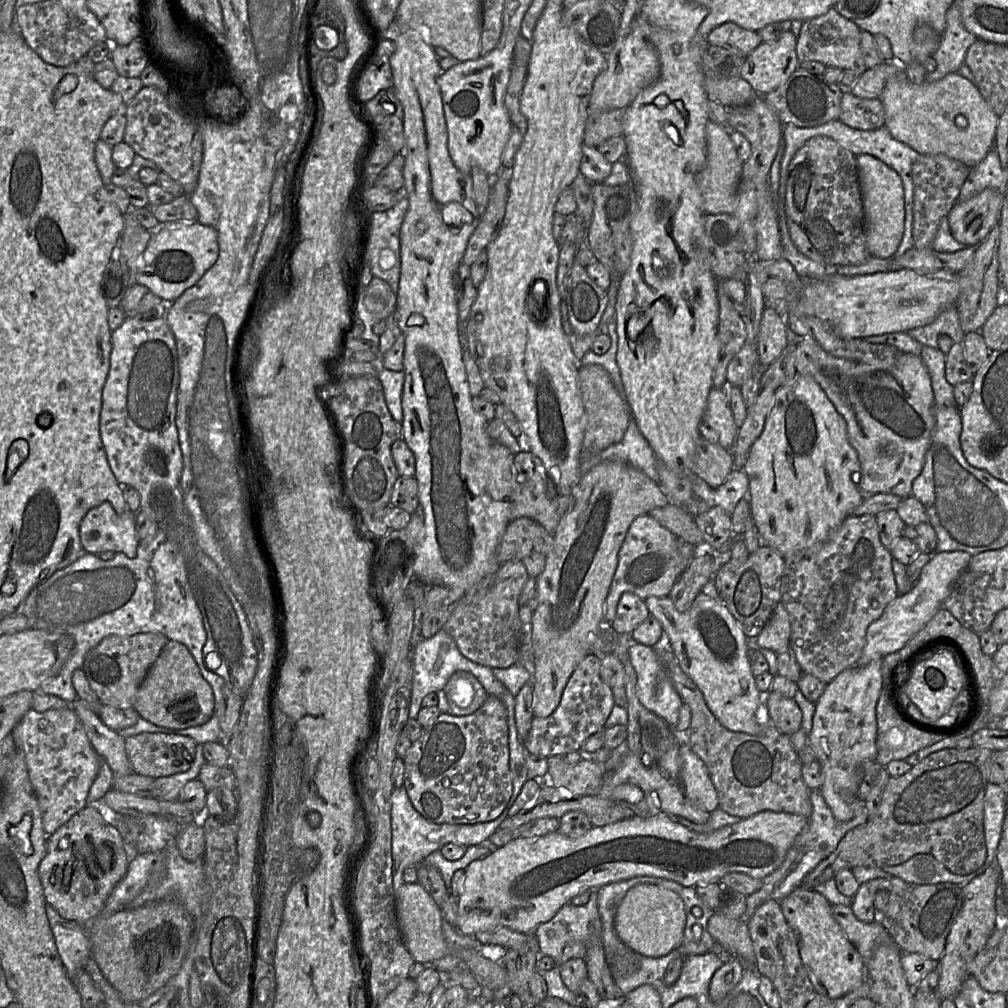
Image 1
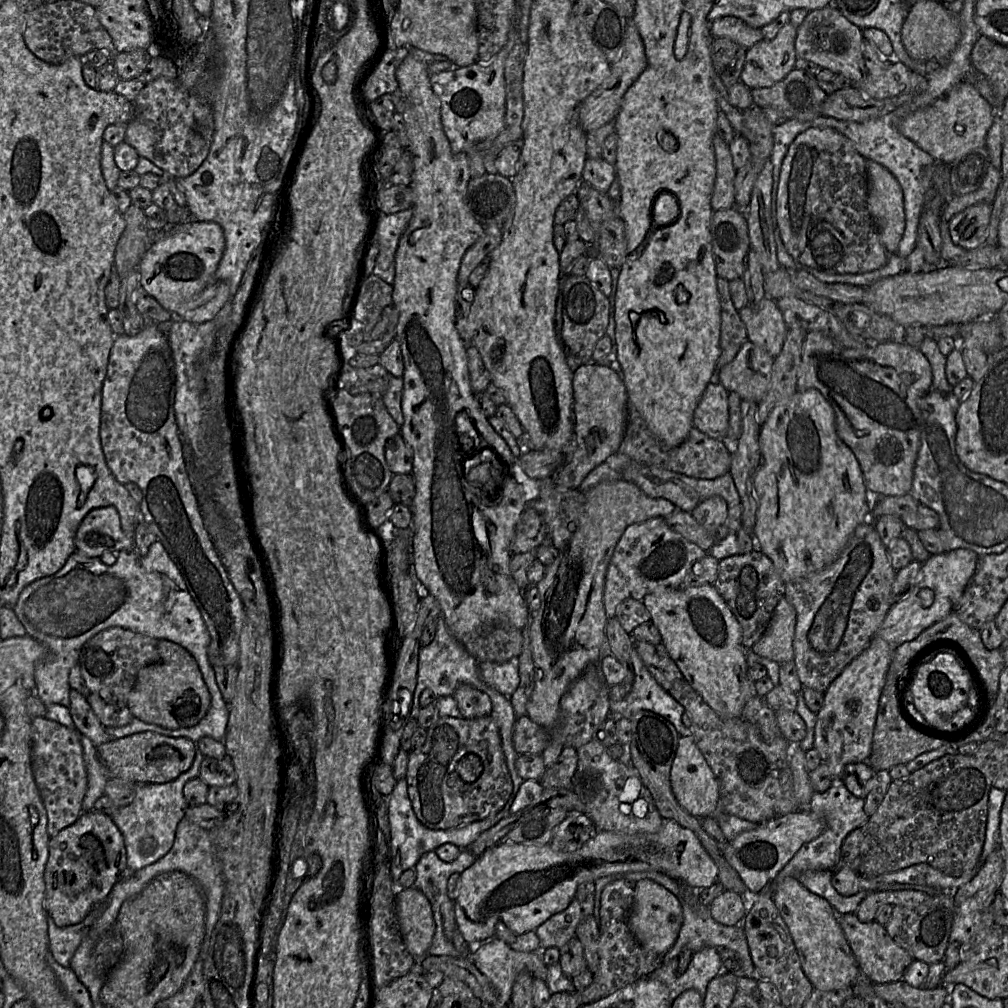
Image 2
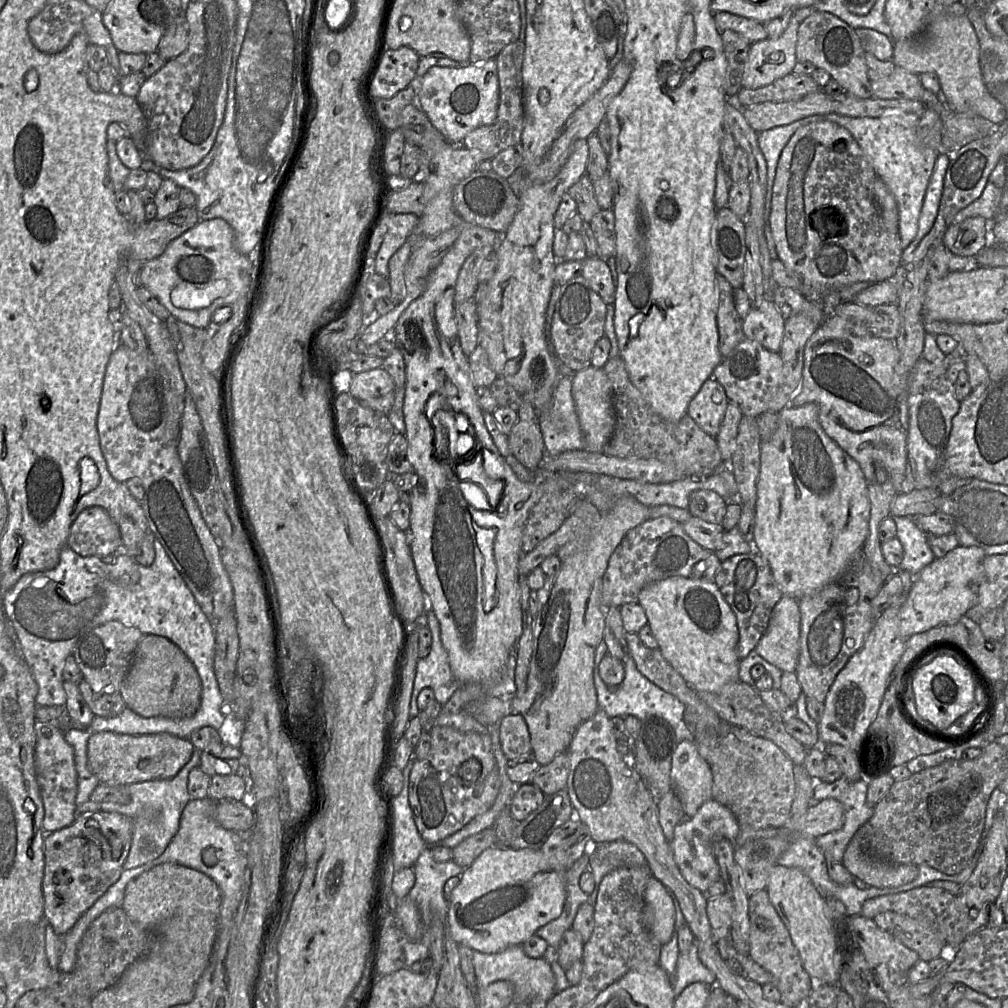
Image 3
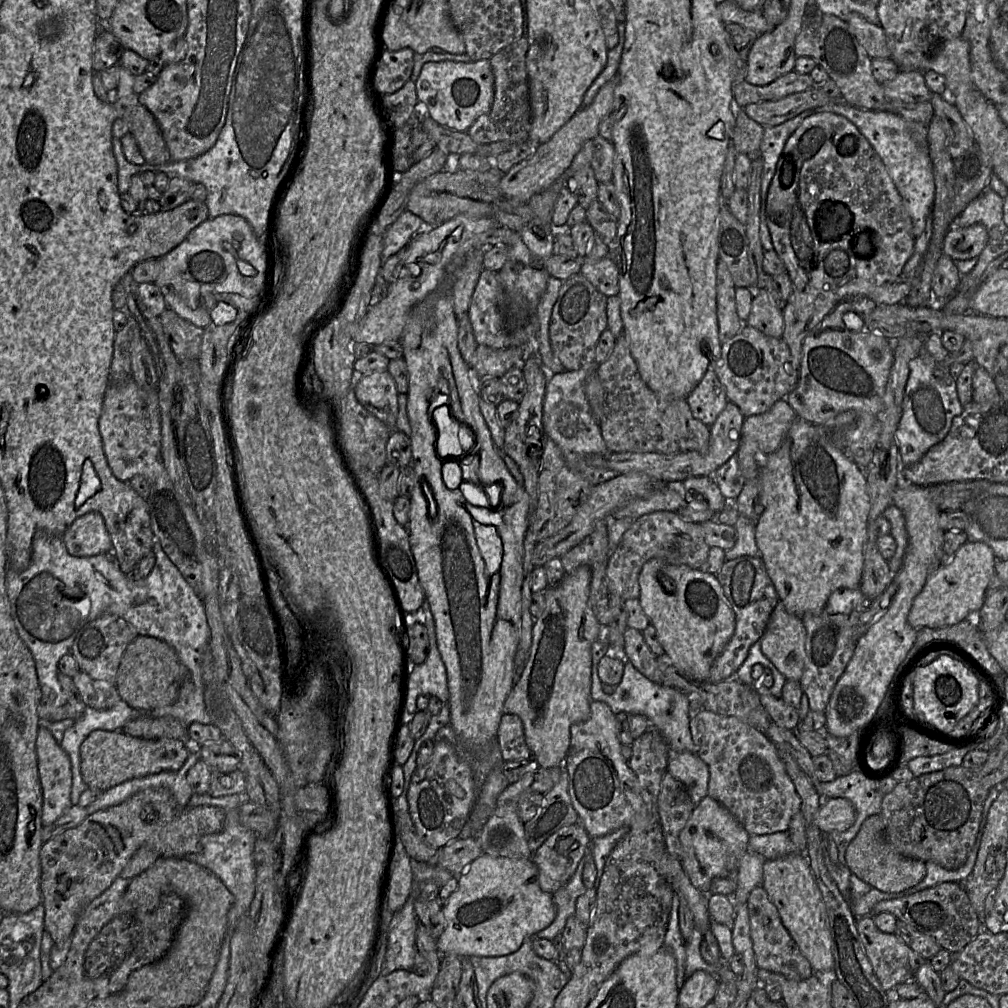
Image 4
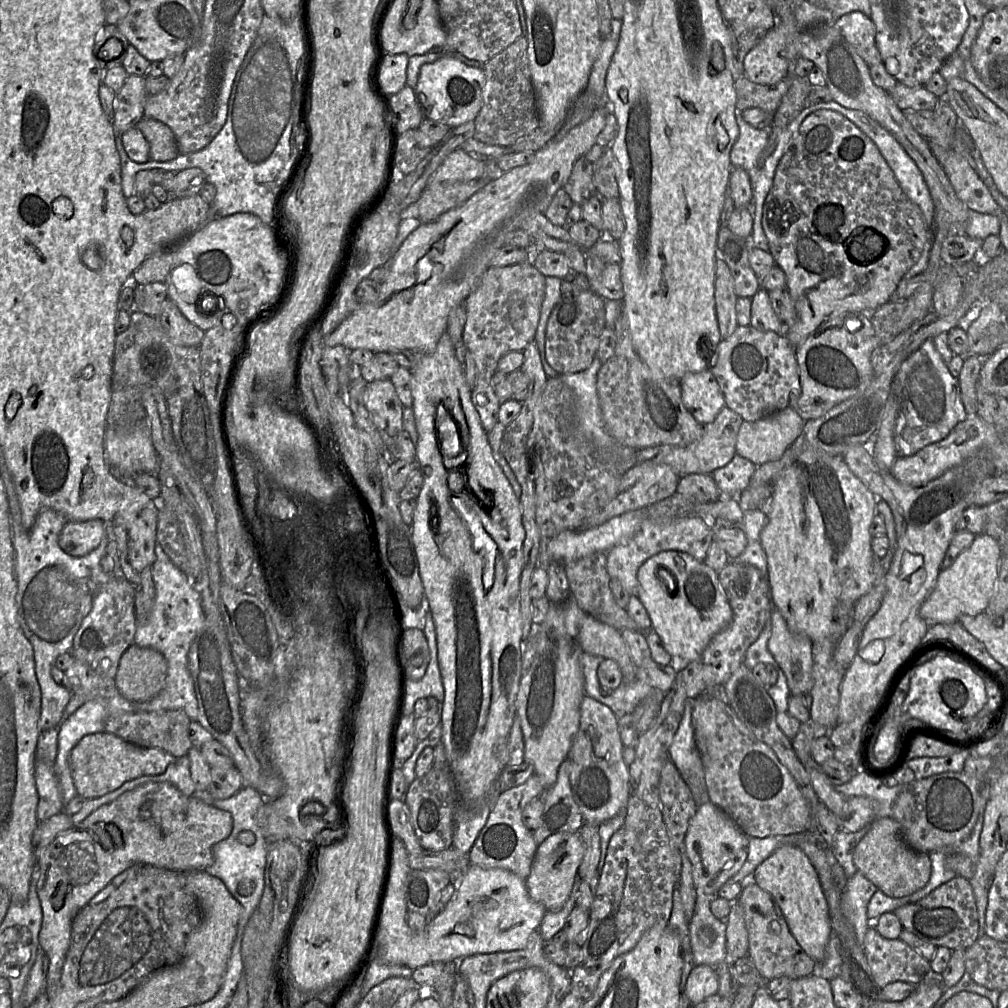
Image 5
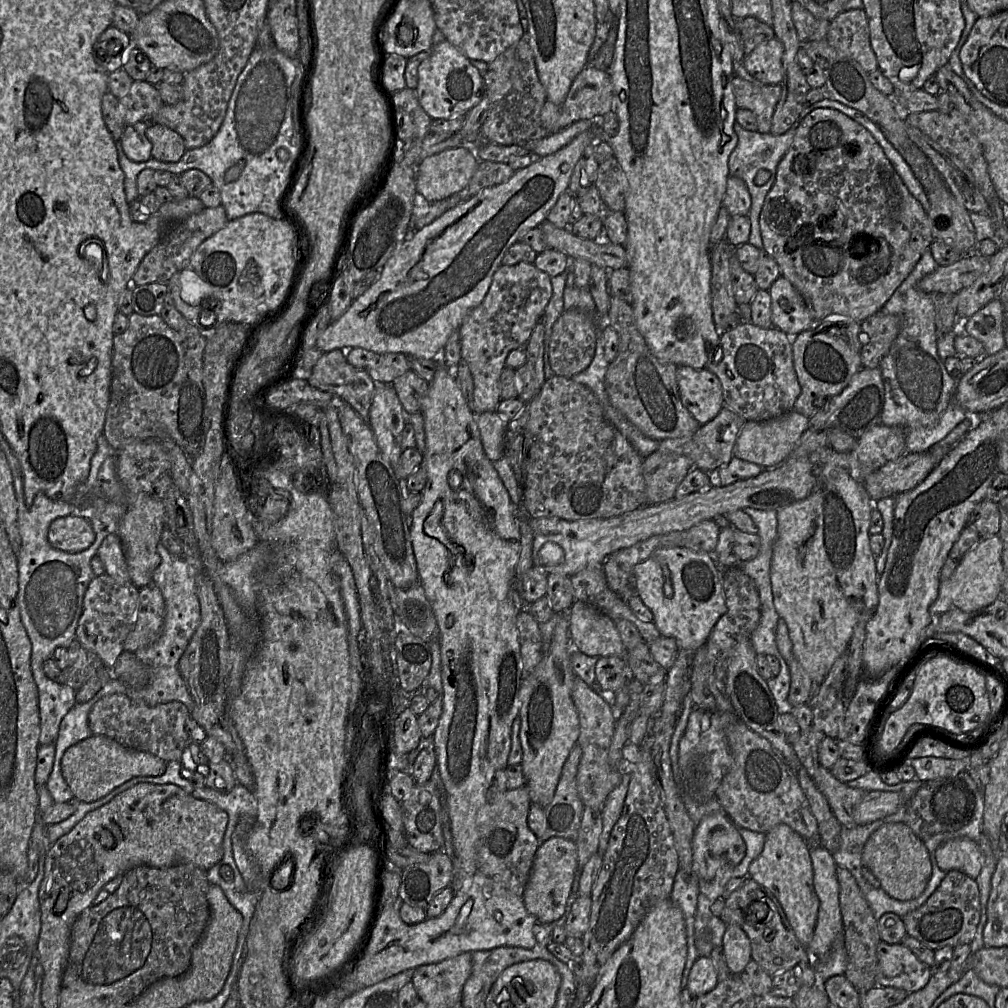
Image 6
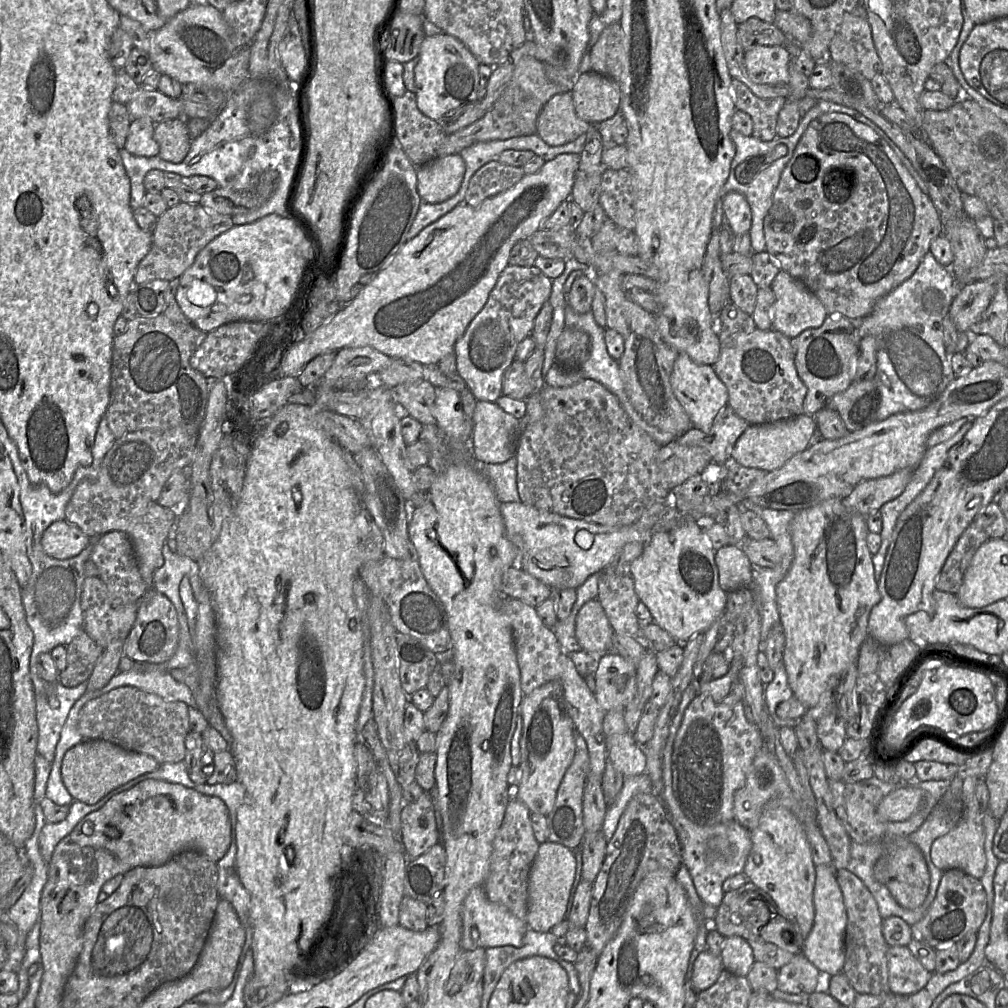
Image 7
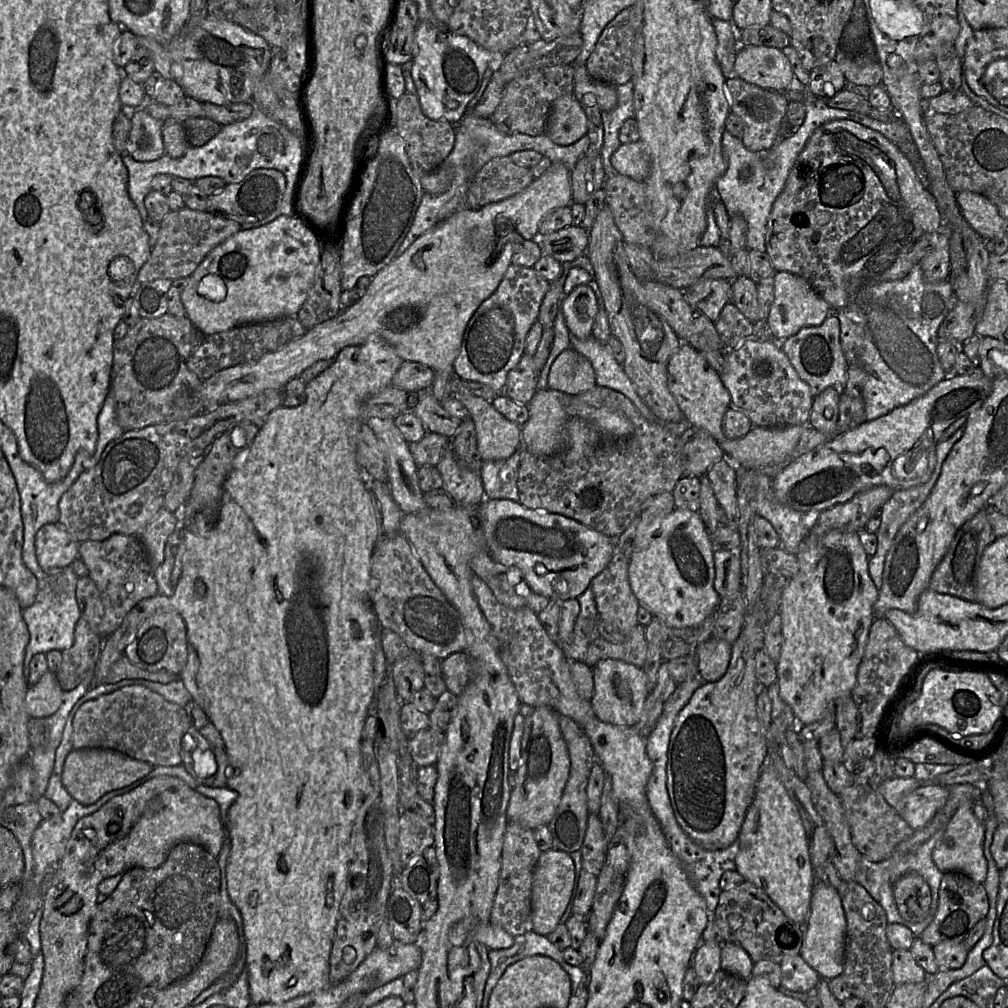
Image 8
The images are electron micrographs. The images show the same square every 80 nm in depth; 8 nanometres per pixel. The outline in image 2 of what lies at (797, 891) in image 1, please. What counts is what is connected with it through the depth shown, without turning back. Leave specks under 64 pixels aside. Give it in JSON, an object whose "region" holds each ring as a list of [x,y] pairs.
{"region":[[[786,877],[776,884],[772,889],[772,898],[790,931],[802,969],[813,988],[835,991],[851,987],[860,968],[831,904],[806,889],[796,877]]]}

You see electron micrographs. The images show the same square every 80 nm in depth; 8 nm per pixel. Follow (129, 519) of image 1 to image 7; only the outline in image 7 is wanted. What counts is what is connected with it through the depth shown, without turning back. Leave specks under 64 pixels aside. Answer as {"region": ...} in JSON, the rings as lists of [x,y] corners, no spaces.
{"region":[[[59,520],[50,524],[41,538],[44,552],[59,560],[77,556],[89,543],[90,537],[66,520]]]}

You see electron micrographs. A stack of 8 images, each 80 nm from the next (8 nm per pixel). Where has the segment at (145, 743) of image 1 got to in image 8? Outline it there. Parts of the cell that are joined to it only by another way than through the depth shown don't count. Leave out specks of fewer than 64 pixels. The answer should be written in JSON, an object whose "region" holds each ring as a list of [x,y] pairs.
{"region":[[[72,749],[65,759],[61,779],[63,786],[74,800],[82,805],[92,805],[105,794],[145,777],[154,767],[148,762],[112,749]]]}

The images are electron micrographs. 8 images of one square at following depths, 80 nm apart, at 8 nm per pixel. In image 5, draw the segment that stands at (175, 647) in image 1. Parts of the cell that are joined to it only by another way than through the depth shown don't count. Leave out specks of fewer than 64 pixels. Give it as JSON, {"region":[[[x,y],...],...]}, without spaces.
{"region":[[[132,644],[120,658],[115,683],[125,699],[147,702],[163,689],[166,676],[167,662],[159,651]]]}

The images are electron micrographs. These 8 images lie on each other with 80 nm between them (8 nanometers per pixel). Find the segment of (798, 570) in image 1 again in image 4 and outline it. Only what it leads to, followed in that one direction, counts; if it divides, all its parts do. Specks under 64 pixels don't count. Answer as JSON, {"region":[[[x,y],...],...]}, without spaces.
{"region":[[[860,588],[837,589],[828,598],[823,611],[806,612],[801,617],[806,629],[806,657],[799,682],[808,697],[810,710],[825,712],[833,689],[855,651],[859,639],[857,624],[868,602]]]}

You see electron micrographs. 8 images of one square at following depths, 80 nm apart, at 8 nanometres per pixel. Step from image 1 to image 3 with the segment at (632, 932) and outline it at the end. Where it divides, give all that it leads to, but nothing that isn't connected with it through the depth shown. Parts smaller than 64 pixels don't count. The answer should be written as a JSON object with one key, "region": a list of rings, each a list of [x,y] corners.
{"region":[[[651,877],[645,890],[644,921],[661,945],[670,941],[675,931],[675,907],[669,890]]]}

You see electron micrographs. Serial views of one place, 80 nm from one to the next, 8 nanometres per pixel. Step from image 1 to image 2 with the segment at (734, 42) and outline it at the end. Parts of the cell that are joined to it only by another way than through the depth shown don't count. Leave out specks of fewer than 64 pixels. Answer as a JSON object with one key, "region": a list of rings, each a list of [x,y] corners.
{"region":[[[725,16],[710,24],[713,38],[729,38],[746,49],[751,48],[765,38],[758,28],[752,28],[743,20],[733,16]]]}

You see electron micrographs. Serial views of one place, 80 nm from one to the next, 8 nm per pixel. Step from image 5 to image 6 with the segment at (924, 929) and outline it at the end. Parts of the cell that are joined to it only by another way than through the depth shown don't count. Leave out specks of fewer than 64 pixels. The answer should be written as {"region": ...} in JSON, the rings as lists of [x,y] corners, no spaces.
{"region":[[[958,870],[947,872],[940,885],[927,901],[902,917],[907,934],[929,948],[956,947],[971,944],[980,922],[980,892],[975,879]]]}

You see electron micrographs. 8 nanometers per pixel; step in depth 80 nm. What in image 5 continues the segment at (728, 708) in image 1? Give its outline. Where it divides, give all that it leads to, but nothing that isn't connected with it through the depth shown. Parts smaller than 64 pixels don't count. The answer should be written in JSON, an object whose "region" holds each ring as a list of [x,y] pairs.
{"region":[[[662,551],[648,558],[637,571],[638,598],[674,664],[698,659],[714,635],[732,620],[732,609],[720,586],[718,572],[691,555]]]}

